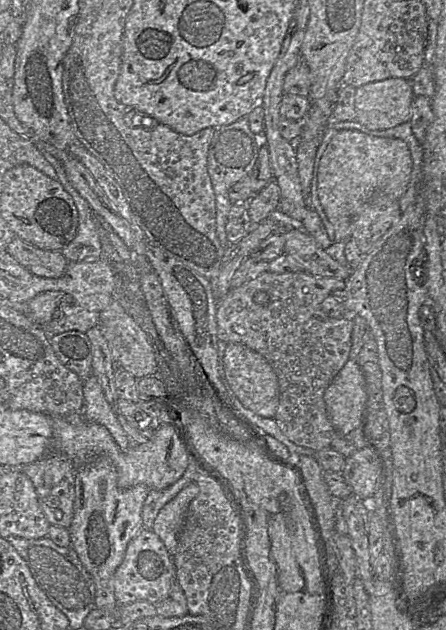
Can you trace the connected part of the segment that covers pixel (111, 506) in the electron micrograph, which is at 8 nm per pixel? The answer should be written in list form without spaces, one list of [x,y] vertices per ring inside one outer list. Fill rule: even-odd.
[[[100,461],[75,471],[74,515],[70,527],[70,545],[80,562],[92,576],[95,584],[95,607],[100,610],[117,610],[120,606],[114,594],[113,575],[121,564],[128,543],[144,528],[142,525],[142,506],[149,489],[142,484],[122,489],[117,484],[118,474],[109,461]]]

